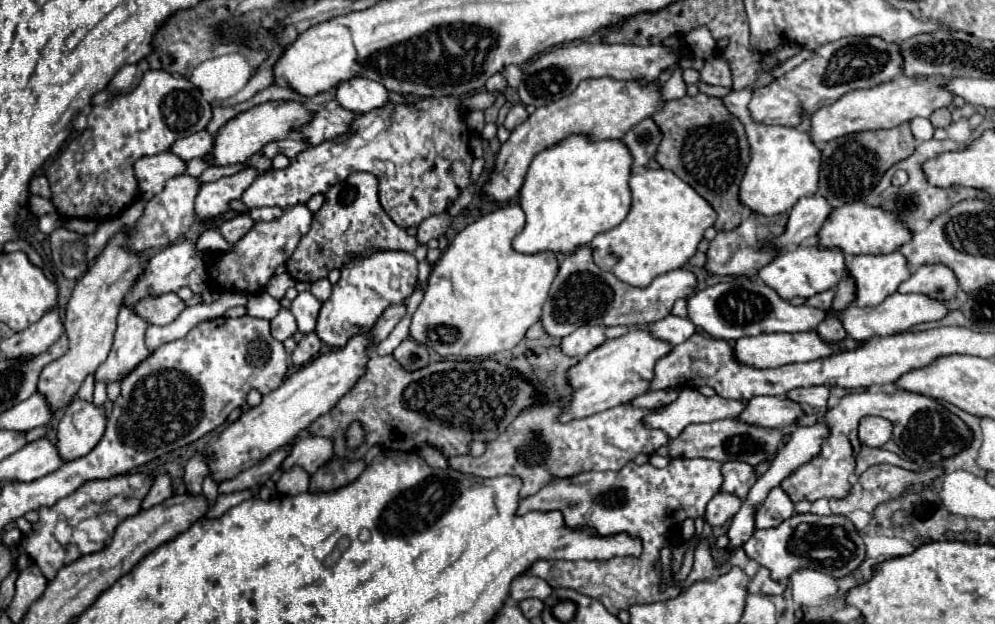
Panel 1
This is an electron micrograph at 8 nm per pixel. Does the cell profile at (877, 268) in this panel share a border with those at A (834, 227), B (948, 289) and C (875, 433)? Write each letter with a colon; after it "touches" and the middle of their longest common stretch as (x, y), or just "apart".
A: touches (875, 254)
B: touches (904, 280)
C: apart

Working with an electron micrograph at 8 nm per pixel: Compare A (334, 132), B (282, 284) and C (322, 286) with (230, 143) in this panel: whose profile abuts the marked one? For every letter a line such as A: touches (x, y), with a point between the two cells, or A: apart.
A: touches (305, 124)
B: apart
C: apart

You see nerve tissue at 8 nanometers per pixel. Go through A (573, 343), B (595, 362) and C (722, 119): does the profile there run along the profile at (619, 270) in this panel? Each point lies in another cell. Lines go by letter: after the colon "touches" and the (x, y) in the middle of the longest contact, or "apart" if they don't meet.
A: apart
B: apart
C: touches (692, 189)

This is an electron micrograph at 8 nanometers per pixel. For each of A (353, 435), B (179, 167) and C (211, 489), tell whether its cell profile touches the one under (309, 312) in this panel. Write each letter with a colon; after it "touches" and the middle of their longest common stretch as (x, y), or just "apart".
A: apart
B: apart
C: apart

